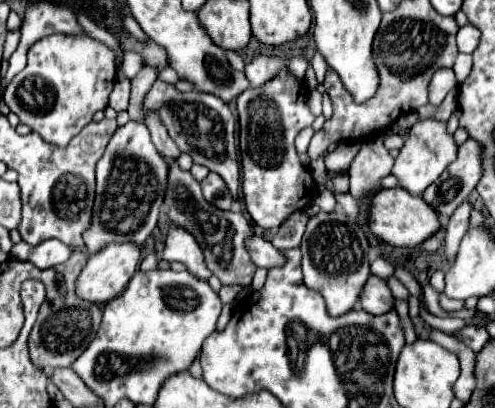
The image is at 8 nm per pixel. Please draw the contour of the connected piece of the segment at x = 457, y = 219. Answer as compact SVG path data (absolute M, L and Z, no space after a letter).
M462 203L462 205L454 211L454 215L450 217L450 221L448 221L448 225L446 225L446 237L444 237L444 239L446 239L446 261L448 261L448 265L454 263L458 245L460 245L464 233L468 231L470 211L472 211L470 203Z

